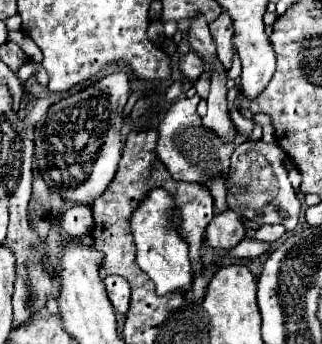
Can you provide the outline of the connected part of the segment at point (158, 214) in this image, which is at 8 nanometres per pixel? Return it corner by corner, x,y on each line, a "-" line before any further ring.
155,189
149,193
143,205
135,209
135,215
129,225
135,239
135,247
137,247
137,265
155,283
159,295
167,295
179,289
189,291
193,283
193,271
187,257
187,243
173,229
171,215
173,215
173,199
169,197
167,191

